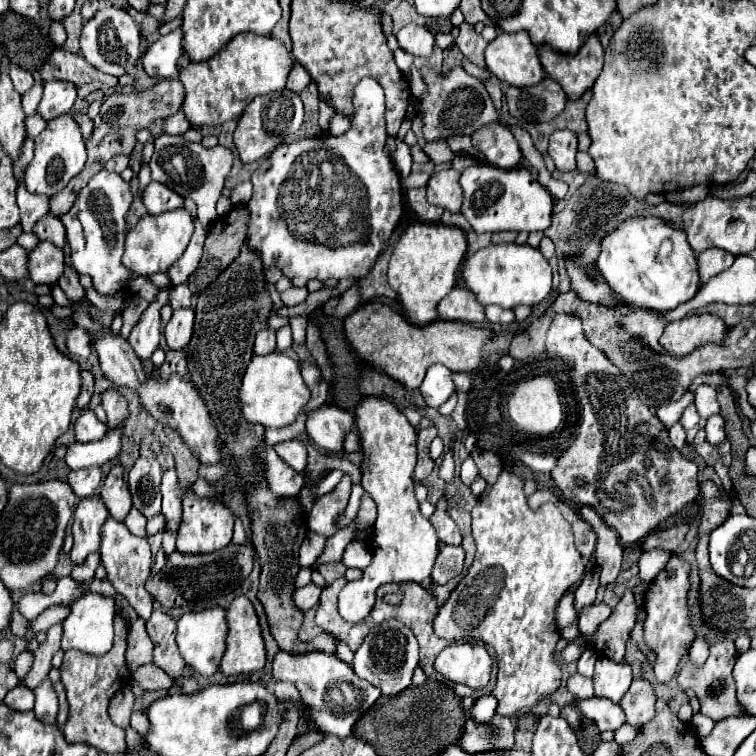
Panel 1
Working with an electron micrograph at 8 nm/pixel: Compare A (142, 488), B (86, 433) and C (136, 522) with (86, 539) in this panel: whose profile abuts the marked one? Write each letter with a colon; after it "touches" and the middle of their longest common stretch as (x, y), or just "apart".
A: apart
B: apart
C: apart

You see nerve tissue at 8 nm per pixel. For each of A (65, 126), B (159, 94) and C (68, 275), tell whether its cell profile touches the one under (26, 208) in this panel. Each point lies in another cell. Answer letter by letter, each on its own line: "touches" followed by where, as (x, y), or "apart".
A: touches (31, 192)
B: touches (48, 204)
C: apart

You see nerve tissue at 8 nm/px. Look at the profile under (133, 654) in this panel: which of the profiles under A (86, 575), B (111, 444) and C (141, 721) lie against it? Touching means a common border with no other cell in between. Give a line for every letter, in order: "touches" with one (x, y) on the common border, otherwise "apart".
A: apart
B: apart
C: apart

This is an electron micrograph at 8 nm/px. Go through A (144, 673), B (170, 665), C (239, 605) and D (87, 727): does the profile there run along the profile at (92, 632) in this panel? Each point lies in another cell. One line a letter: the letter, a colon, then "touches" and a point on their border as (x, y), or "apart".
A: apart
B: apart
C: apart
D: touches (105, 652)

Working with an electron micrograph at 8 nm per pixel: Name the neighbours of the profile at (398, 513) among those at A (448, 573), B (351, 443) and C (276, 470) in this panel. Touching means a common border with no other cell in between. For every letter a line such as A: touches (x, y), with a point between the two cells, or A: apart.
A: touches (434, 562)
B: touches (358, 437)
C: apart

